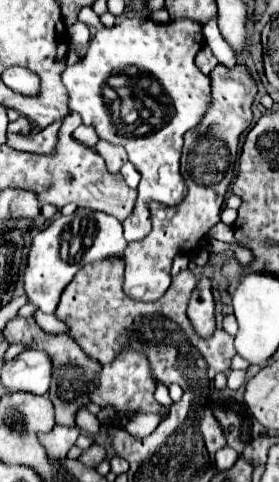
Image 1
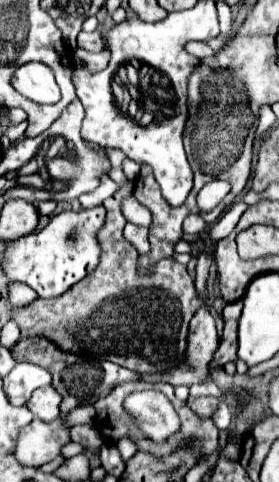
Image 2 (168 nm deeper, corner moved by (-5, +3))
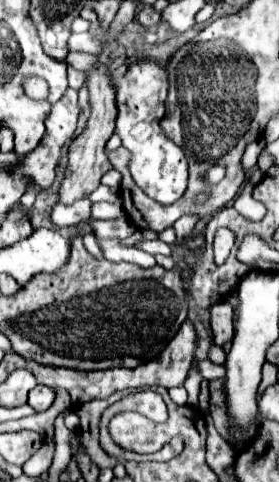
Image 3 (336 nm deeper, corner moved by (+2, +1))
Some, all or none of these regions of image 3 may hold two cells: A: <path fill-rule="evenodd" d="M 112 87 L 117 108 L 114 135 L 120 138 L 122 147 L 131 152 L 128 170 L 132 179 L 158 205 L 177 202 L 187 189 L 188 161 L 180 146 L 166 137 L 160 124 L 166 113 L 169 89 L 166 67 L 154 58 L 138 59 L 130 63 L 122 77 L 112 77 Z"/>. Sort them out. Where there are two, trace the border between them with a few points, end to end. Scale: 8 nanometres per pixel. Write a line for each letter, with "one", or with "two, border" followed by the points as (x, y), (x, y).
A: one

